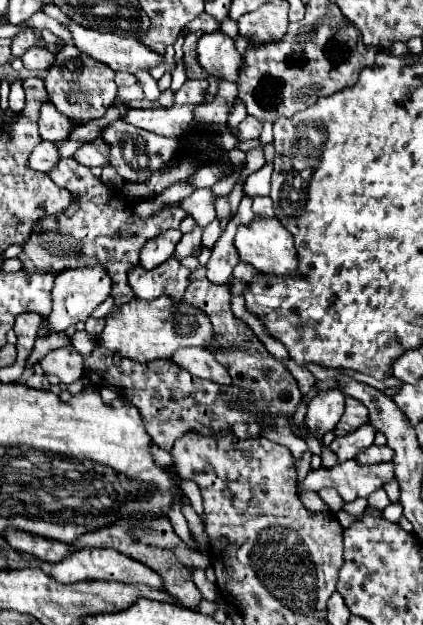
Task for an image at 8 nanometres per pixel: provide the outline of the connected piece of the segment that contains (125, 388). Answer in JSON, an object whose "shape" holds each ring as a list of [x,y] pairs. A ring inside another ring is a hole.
{"shape":[[[95,347],[93,353],[85,357],[85,375],[95,385],[105,383],[99,387],[113,387],[117,395],[125,397],[131,405],[135,405],[141,413],[147,433],[151,435],[151,441],[165,451],[171,451],[173,441],[185,435],[187,431],[197,431],[203,435],[233,433],[239,439],[261,435],[261,423],[249,411],[233,409],[231,405],[231,401],[241,397],[243,391],[239,391],[233,385],[219,387],[207,379],[199,379],[199,377],[195,379],[191,377],[191,373],[183,371],[171,361],[161,359],[151,363],[135,363],[131,359],[123,358],[121,363],[116,364],[113,363],[113,357],[107,349]],[[108,367],[113,367],[113,371],[107,373]],[[163,405],[165,405],[165,413],[163,413]]]}

